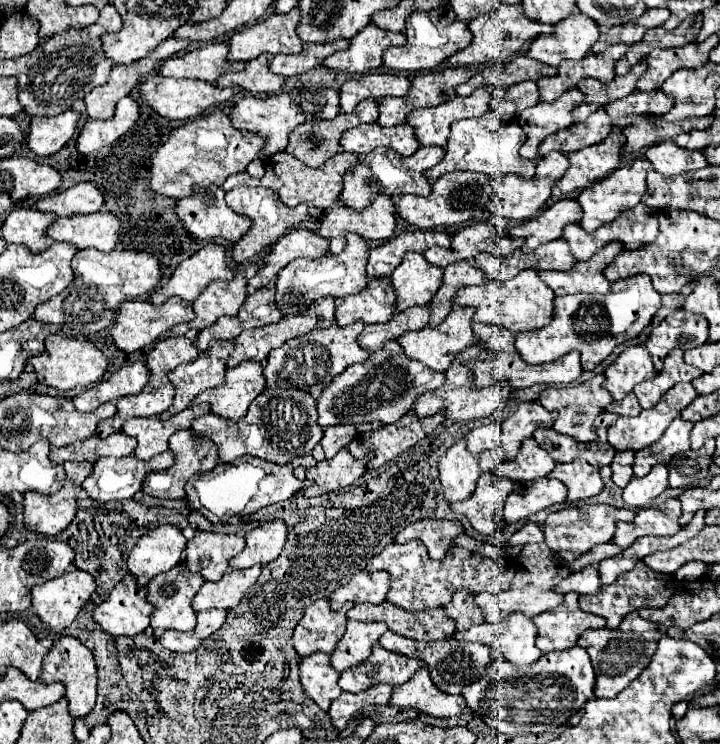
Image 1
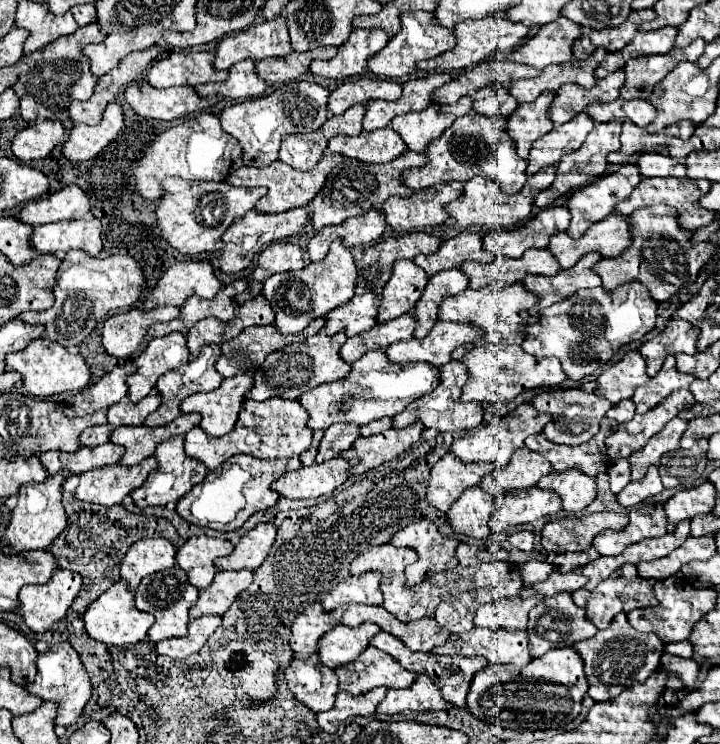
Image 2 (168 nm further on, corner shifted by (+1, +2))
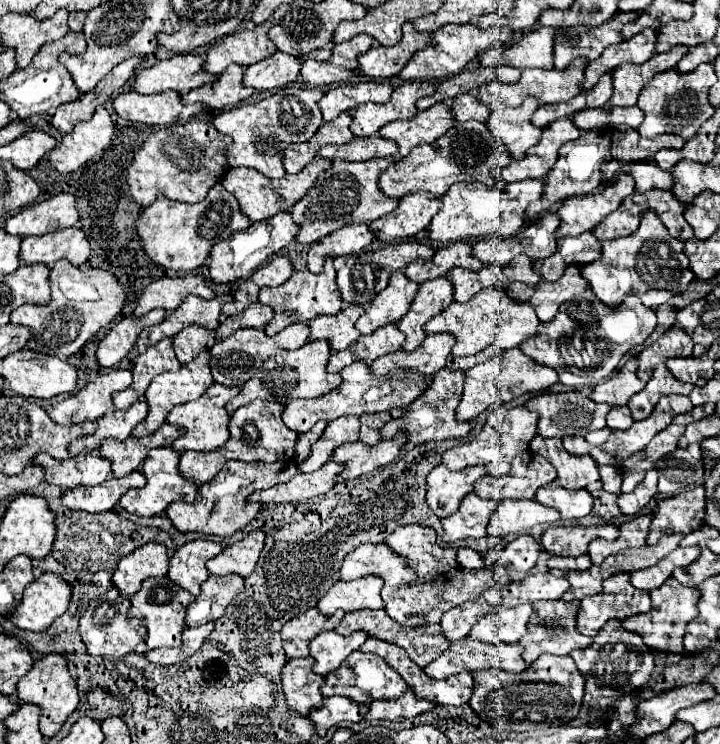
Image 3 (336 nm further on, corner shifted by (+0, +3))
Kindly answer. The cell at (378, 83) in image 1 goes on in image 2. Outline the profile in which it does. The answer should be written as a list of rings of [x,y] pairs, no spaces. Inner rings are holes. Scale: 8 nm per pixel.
[[[356,78],[340,84],[328,98],[328,110],[332,114],[342,114],[354,104],[362,104],[368,100],[398,100],[402,94],[402,86],[396,80],[386,78]]]

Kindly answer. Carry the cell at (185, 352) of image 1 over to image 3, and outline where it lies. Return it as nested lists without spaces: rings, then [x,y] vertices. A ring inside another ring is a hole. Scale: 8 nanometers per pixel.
[[[161,339],[157,345],[149,347],[145,353],[141,353],[133,361],[133,367],[131,367],[133,383],[129,385],[127,391],[119,391],[113,395],[113,405],[117,409],[127,409],[135,401],[143,399],[143,395],[155,375],[165,373],[165,371],[175,371],[179,367],[181,365],[173,353],[171,339]]]

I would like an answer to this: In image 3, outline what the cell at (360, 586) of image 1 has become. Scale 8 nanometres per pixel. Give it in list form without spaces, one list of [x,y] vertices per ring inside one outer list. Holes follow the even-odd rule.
[[[363,577],[351,583],[337,581],[317,603],[317,609],[323,615],[333,615],[337,609],[345,613],[359,611],[359,609],[383,609],[381,601],[381,587],[383,581],[379,577]]]

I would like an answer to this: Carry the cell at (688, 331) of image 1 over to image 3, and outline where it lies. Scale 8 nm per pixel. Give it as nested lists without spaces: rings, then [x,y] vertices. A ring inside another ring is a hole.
[[[669,329],[653,345],[649,345],[637,355],[639,359],[637,375],[641,381],[649,381],[651,371],[657,363],[663,363],[665,359],[671,357],[691,357],[691,351],[693,351],[691,337],[687,337],[687,333],[683,333],[681,329]]]

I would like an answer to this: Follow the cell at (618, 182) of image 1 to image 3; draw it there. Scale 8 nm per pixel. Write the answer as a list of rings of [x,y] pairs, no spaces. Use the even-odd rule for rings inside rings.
[[[621,173],[615,183],[605,187],[603,193],[591,197],[575,197],[575,201],[563,201],[559,207],[561,225],[555,233],[557,239],[563,237],[577,237],[585,231],[591,231],[603,217],[615,211],[625,197],[633,195],[635,185],[631,185],[631,175]]]

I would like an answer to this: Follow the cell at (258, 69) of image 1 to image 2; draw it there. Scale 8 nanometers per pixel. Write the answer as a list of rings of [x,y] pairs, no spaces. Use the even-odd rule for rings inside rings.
[[[248,58],[242,62],[236,62],[230,68],[230,74],[224,82],[208,82],[202,86],[196,86],[198,94],[202,96],[224,96],[224,98],[258,98],[264,96],[268,84],[266,80],[258,78],[256,74],[256,60]]]

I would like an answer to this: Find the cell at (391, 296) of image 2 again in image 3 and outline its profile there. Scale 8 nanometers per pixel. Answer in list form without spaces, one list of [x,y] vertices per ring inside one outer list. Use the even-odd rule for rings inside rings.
[[[395,271],[391,275],[389,285],[371,301],[365,315],[359,317],[359,321],[355,325],[359,329],[359,333],[371,335],[375,329],[379,329],[383,325],[397,323],[411,307],[417,287],[419,285],[415,285],[413,281],[407,281],[403,271]]]

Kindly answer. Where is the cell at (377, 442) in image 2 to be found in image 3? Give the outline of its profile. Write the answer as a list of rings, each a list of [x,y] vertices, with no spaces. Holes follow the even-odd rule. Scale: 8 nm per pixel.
[[[399,433],[395,439],[381,441],[373,447],[363,445],[361,441],[345,443],[337,447],[333,453],[333,461],[343,463],[343,471],[339,473],[339,479],[343,481],[355,479],[359,475],[371,473],[377,467],[391,463],[399,455],[399,449],[403,443],[405,443],[405,433]]]

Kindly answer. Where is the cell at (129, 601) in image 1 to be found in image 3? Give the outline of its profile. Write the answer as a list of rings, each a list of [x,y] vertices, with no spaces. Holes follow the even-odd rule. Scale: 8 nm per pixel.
[[[113,587],[105,595],[93,599],[85,611],[85,615],[79,619],[79,633],[87,647],[89,655],[99,655],[107,659],[121,659],[127,653],[133,653],[135,647],[145,641],[147,629],[143,629],[143,621],[135,621],[127,617],[129,611],[129,599],[121,597],[119,591]]]

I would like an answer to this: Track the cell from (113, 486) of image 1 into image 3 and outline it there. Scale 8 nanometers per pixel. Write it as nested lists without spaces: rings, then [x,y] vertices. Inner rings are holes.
[[[133,471],[121,479],[109,477],[107,481],[103,481],[103,485],[69,489],[63,493],[61,503],[63,503],[63,507],[73,509],[73,511],[103,513],[103,511],[111,511],[113,505],[119,501],[119,497],[125,491],[129,491],[133,487],[143,487],[143,485],[145,485],[145,477],[141,475],[141,471]]]

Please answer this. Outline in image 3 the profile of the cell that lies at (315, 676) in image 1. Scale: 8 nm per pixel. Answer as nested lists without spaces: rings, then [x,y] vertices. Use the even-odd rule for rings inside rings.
[[[311,657],[305,659],[289,659],[281,671],[281,685],[285,693],[287,705],[299,715],[307,717],[307,713],[323,703],[321,685],[323,677],[313,673]]]

